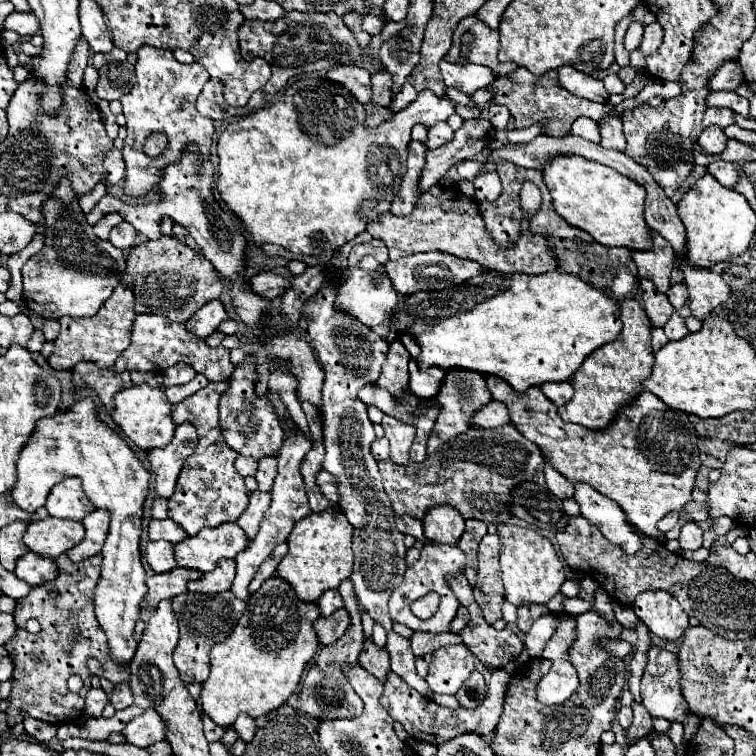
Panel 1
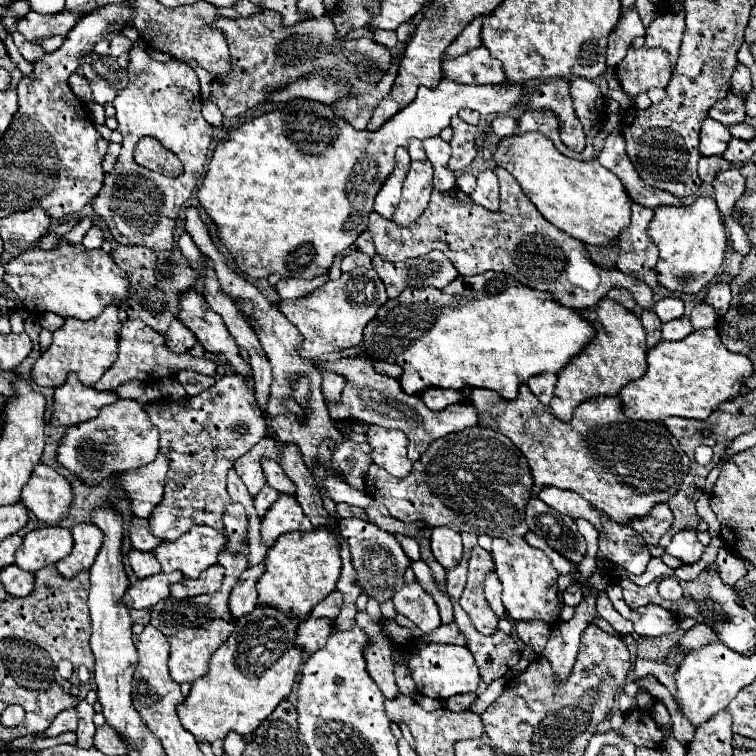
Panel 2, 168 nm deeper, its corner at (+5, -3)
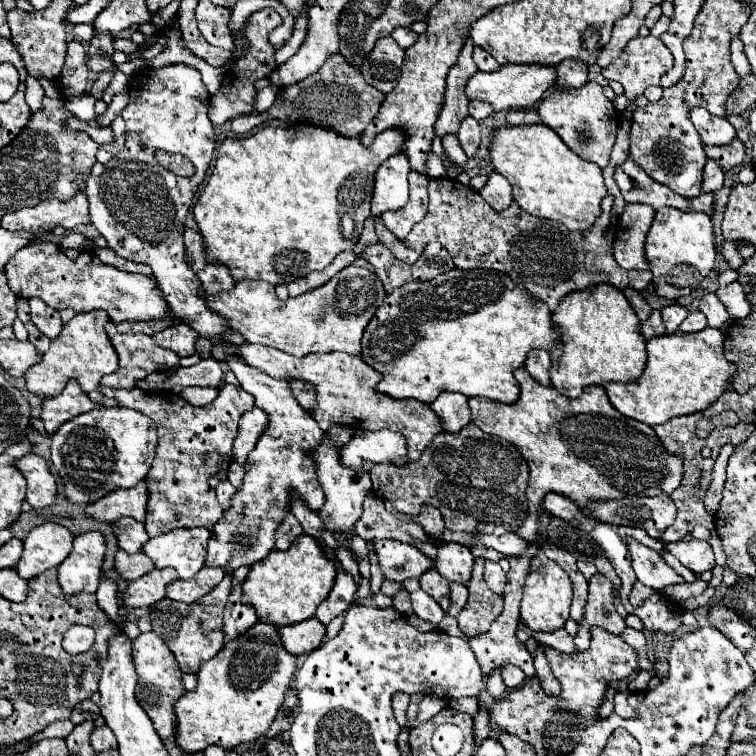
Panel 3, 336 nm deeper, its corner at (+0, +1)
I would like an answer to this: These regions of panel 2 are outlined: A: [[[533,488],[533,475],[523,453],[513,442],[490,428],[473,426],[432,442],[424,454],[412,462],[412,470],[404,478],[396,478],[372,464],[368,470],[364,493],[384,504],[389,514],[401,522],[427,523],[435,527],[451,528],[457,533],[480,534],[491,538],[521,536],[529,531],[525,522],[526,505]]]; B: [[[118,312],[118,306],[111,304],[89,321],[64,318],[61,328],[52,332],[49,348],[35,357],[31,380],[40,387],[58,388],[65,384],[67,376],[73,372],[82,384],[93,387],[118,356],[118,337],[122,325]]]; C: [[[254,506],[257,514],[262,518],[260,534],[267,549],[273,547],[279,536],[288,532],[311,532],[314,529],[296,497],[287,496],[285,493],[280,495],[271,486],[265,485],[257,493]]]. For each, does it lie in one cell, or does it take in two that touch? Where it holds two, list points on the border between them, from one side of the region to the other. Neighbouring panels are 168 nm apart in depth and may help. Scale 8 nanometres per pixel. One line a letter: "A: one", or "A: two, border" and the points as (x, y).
A: one
B: one
C: two, border (280, 495), (268, 508), (265, 515), (261, 517)

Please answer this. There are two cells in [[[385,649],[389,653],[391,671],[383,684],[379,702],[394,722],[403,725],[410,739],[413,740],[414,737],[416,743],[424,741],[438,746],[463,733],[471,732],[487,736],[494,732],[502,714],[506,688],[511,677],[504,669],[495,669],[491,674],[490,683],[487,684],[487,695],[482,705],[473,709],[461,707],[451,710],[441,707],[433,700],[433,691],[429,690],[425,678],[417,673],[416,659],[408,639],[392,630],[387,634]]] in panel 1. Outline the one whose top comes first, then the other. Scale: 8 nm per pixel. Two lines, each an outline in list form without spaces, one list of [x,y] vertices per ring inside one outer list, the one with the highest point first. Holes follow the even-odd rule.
[[[394,630],[387,634],[385,649],[390,657],[391,671],[402,677],[406,683],[421,693],[423,697],[434,697],[433,691],[429,690],[429,685],[425,678],[417,673],[416,659],[410,645],[410,641],[404,636],[397,635]]]
[[[495,669],[491,674],[490,683],[487,684],[487,695],[482,701],[482,705],[473,709],[459,708],[455,710],[441,707],[433,697],[423,697],[416,689],[406,683],[397,673],[390,671],[387,675],[386,682],[383,684],[383,693],[379,699],[386,712],[394,719],[397,724],[402,724],[404,729],[409,733],[410,739],[414,742],[424,741],[432,745],[441,745],[453,737],[463,733],[471,732],[479,736],[487,736],[494,732],[496,725],[500,720],[503,710],[503,703],[506,694],[506,688],[511,675],[504,669]]]

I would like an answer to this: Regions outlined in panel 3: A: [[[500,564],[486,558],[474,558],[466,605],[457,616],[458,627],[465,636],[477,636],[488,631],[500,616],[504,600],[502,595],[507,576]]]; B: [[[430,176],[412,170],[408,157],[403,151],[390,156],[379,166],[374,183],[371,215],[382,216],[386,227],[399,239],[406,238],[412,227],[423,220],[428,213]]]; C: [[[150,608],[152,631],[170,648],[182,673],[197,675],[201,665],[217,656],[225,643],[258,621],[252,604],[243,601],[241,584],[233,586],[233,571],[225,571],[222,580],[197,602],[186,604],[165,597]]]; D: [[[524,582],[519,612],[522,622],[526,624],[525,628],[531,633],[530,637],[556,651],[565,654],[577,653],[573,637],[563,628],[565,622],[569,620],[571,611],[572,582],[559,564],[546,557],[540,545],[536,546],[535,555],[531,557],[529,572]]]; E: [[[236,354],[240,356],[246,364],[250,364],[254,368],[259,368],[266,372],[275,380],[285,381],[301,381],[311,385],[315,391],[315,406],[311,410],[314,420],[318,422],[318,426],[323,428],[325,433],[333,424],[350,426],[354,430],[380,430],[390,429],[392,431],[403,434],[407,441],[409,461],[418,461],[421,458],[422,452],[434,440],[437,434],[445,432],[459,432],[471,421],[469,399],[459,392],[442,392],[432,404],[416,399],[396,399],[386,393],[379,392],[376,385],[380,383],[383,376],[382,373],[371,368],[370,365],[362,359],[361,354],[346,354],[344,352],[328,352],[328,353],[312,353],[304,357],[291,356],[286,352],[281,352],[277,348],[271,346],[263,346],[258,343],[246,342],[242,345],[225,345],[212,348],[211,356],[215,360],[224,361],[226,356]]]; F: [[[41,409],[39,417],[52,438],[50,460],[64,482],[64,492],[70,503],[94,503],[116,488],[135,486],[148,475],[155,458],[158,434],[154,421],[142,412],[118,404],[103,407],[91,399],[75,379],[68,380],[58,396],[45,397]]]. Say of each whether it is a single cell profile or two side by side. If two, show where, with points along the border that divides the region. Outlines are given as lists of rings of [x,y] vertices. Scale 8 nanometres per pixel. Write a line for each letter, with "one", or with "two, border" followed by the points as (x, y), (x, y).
A: two, border (487, 561), (483, 565), (483, 579), (493, 591), (501, 596)
B: two, border (411, 169), (407, 175), (407, 201), (401, 207), (386, 211), (381, 215)
C: two, border (233, 586), (229, 591), (227, 602), (222, 612), (225, 642)
D: two, border (562, 627), (557, 627), (551, 631), (537, 630), (531, 633)
E: two, border (430, 404), (431, 409), (441, 420), (444, 430)
F: two, border (103, 407), (90, 409), (76, 415), (72, 419), (67, 420), (51, 435)

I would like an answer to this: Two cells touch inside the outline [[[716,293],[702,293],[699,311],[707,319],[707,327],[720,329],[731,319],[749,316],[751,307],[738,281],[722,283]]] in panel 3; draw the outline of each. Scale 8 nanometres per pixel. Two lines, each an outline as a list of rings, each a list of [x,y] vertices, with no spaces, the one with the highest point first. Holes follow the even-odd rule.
[[[738,281],[722,283],[716,290],[716,296],[726,311],[730,314],[731,319],[743,319],[749,316],[751,307],[745,296],[744,289]]]
[[[702,293],[698,307],[699,311],[706,316],[707,327],[720,329],[724,324],[731,321],[730,314],[728,314],[716,293]]]

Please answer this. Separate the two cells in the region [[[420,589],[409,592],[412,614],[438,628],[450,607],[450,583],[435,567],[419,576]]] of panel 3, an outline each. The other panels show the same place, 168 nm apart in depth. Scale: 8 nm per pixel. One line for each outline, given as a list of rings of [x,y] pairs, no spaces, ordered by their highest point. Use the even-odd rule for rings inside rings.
[[[435,567],[426,570],[419,576],[420,589],[433,596],[438,605],[447,613],[450,607],[450,583],[444,576],[439,575]]]
[[[422,589],[409,592],[409,595],[412,614],[438,628],[440,621],[445,618],[445,612],[440,605],[438,605],[438,602],[436,602],[433,596],[430,596],[430,594],[424,592]]]

